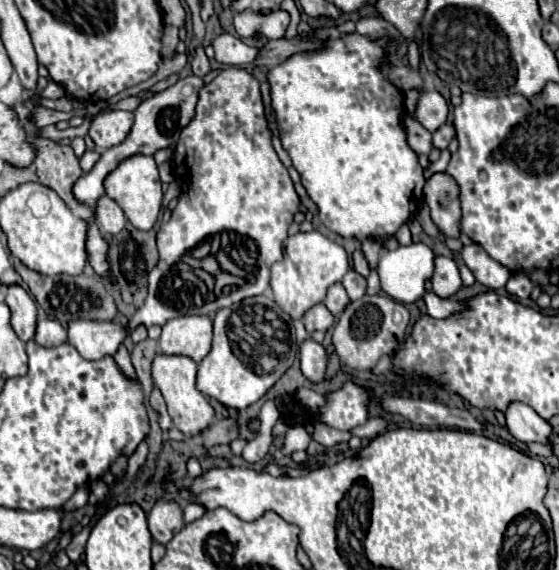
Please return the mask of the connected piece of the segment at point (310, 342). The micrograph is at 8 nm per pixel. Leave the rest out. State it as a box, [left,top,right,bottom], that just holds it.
[300,335,326,381]

